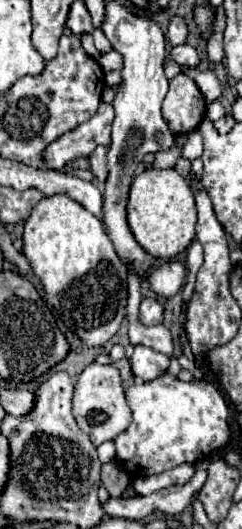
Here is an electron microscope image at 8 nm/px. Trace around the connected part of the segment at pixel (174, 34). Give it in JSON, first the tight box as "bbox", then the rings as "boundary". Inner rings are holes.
{"bbox":[167,16,187,46],"boundary":[[[175,16],[167,28],[167,40],[171,42],[171,46],[179,46],[183,44],[187,38],[187,22],[183,16]]]}

